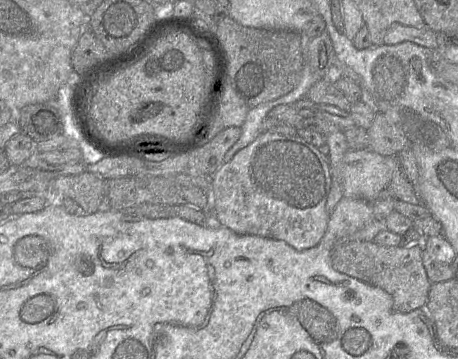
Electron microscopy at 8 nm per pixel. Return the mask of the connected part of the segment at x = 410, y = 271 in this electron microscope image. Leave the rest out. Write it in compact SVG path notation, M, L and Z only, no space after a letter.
M351 241L332 250L332 267L341 274L379 287L392 296L394 309L409 313L425 307L431 282L423 265L422 245L386 247L373 241Z

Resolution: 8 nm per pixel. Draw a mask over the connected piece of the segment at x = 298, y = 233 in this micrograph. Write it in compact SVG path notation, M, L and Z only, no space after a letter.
M262 132L232 160L224 163L213 175L211 204L220 226L239 235L255 235L285 242L297 251L304 251L319 244L329 220L326 202L331 189L329 157L298 134L281 135Z

